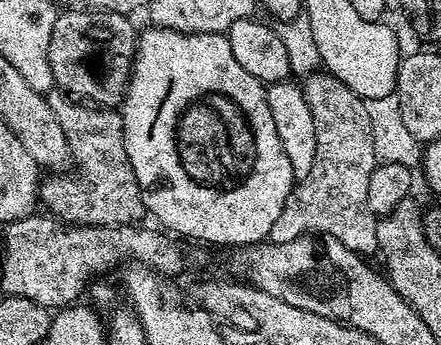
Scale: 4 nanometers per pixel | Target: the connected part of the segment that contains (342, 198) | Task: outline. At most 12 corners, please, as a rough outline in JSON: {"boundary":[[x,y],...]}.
{"boundary":[[326,71],[301,84],[309,174],[270,243],[318,234],[378,253],[379,163],[365,101]]}

